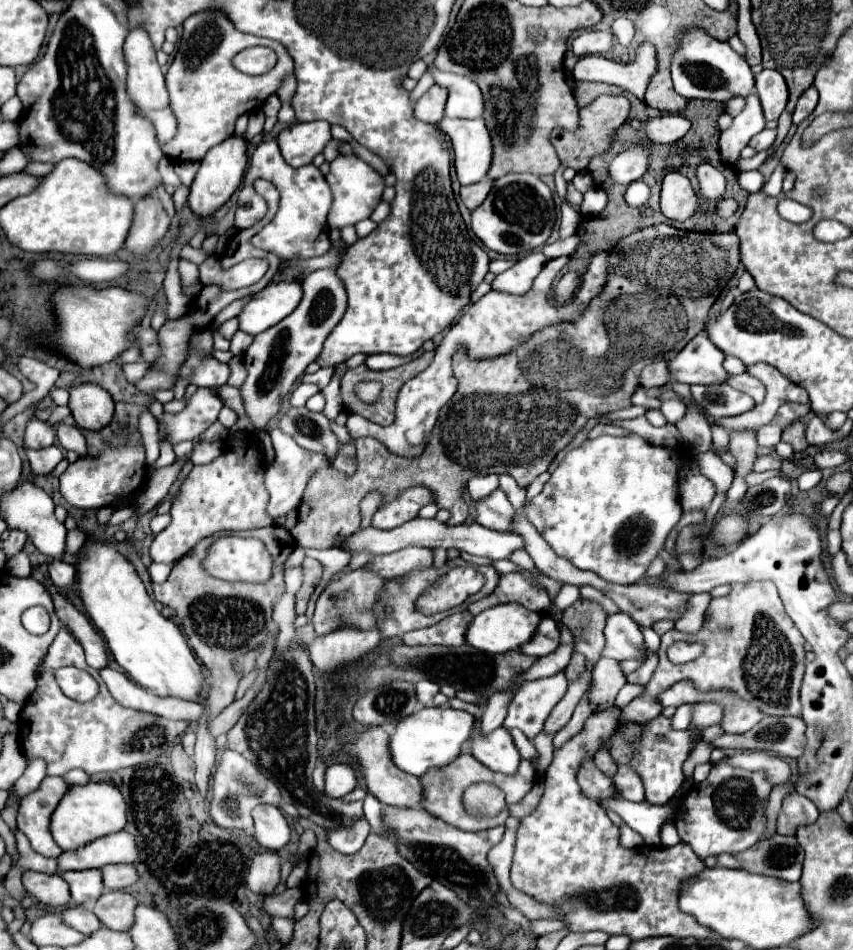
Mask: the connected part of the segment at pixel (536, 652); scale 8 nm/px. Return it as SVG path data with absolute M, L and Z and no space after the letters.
M547 615L543 617L543 623L539 623L535 635L531 637L531 643L527 643L527 647L519 647L519 651L531 657L543 657L553 653L557 647L559 647L559 629L555 621Z

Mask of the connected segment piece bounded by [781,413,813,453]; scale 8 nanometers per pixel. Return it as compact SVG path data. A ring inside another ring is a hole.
M809 413L807 417L805 417L805 421L803 419L799 419L799 421L795 421L791 427L787 427L787 431L783 431L783 435L781 435L781 441L785 441L785 443L789 443L791 447L793 447L793 451L797 451L797 453L801 453L801 451L805 451L807 447L809 447L809 443L807 443L807 439L805 439L805 427L807 427L807 421L813 417L813 413Z

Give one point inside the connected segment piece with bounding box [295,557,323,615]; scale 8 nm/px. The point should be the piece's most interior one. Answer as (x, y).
(313, 569)

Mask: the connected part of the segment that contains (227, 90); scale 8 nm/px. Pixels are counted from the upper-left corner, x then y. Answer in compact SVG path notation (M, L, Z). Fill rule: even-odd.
M207 9L191 15L183 23L179 51L165 75L171 109L179 123L175 139L163 145L165 157L171 157L173 161L201 161L211 147L233 135L237 117L259 109L263 101L279 89L283 77L289 73L293 73L293 59L281 43L237 31L231 19L227 19L219 9ZM253 45L265 45L277 53L277 65L265 75L245 75L231 63L239 51Z

